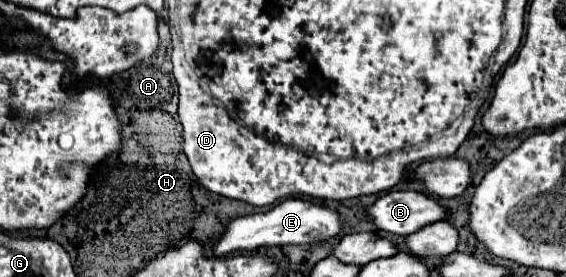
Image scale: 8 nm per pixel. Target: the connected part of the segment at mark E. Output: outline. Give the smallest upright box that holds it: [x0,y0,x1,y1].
[212,198,342,256]

